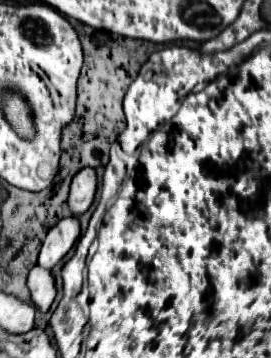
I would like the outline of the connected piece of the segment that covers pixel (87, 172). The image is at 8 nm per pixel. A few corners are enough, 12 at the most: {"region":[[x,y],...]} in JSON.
{"region":[[95,168],[73,176],[69,208],[83,214],[97,192]]}

